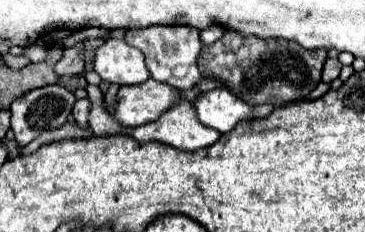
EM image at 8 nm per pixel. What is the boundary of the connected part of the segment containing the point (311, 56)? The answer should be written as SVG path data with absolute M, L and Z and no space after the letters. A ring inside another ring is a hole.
M227 30L223 38L201 50L199 66L209 78L225 82L235 96L247 104L281 104L305 100L321 80L327 50L307 50L291 40L261 40L259 36L239 36Z

